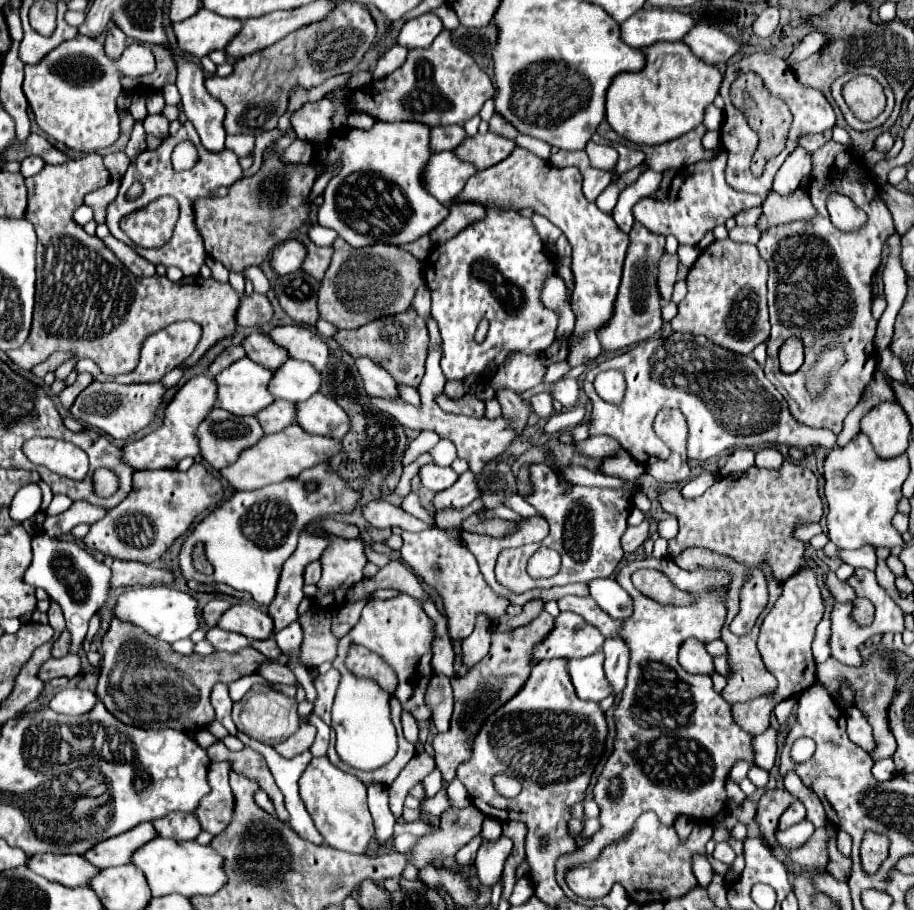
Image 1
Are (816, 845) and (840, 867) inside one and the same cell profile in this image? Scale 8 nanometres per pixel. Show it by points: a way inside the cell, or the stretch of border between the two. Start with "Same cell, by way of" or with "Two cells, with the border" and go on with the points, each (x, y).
Two cells, with the border (825, 869), (825, 867), (828, 865), (829, 860), (827, 843), (829, 840), (829, 835), (832, 834)

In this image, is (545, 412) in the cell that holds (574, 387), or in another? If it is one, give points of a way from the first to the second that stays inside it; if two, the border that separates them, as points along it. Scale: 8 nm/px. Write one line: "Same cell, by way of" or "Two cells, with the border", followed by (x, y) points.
Two cells, with the border (528, 402), (528, 400), (533, 395), (537, 395), (542, 392), (550, 392), (554, 400)

